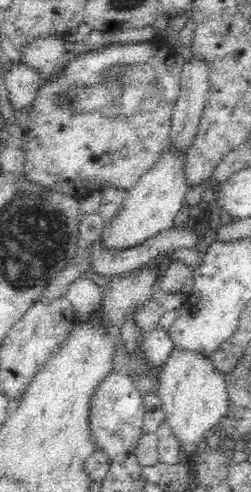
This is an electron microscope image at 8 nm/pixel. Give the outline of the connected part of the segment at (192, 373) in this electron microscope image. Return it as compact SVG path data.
M175 346L168 361L161 367L162 371L158 375L160 387L156 395L163 405L162 410L167 424L177 437L179 447L184 449L189 459L196 453L206 432L218 425L228 411L229 399L225 378L214 368L210 357L204 357L187 349L178 349Z

